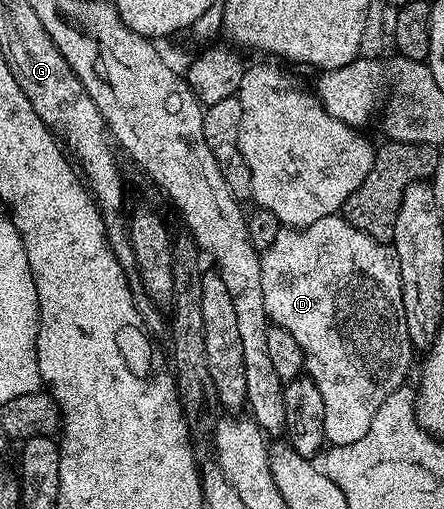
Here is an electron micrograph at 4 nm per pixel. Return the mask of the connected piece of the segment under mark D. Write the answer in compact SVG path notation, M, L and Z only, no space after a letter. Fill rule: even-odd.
M334 215L324 217L315 223L311 223L302 229L282 228L275 239L275 243L260 254L263 277L263 300L266 304L266 315L274 325L291 331L291 336L303 347L305 352L305 373L319 387L319 395L323 395L323 431L329 445L342 445L343 443L355 443L355 439L363 439L367 435L367 427L371 427L371 419L375 419L375 411L383 404L383 399L391 395L401 385L406 384L409 373L409 364L413 361L415 350L411 339L407 335L407 319L403 315L403 287L399 275L399 259L392 244L376 241L372 232L364 228L352 225L345 221L344 216Z

